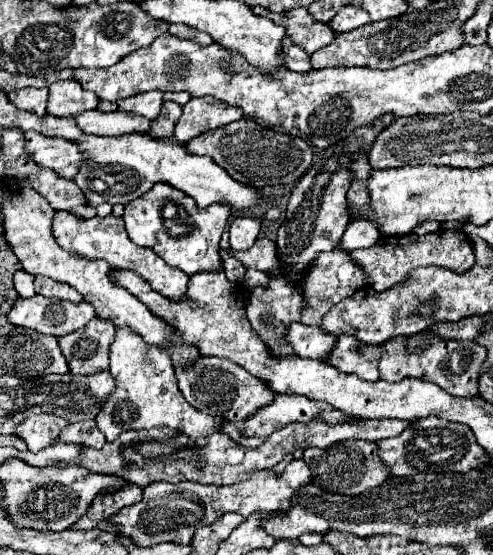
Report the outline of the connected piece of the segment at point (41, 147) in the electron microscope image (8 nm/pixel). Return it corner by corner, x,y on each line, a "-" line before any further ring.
24,132
26,152
42,168
52,168
60,178
74,180
80,170
80,148
72,140
60,140
50,136
40,136
38,132

